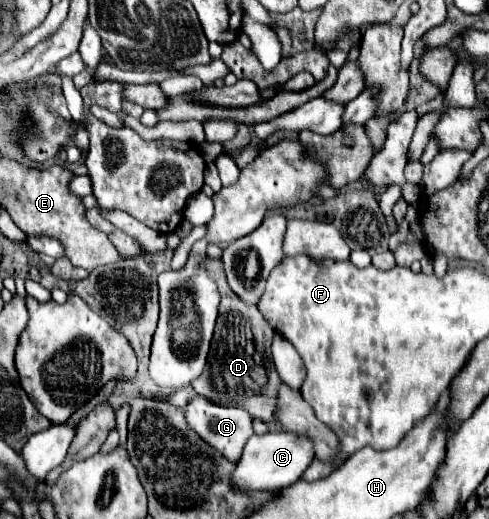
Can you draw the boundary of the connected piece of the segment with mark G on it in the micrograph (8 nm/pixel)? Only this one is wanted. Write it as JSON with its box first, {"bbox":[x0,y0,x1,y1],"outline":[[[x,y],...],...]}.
{"bbox":[183,395,253,461],"outline":[[[195,395],[191,399],[191,403],[183,409],[185,413],[185,419],[187,419],[187,425],[205,441],[209,443],[213,449],[217,449],[225,459],[229,461],[237,461],[247,439],[253,435],[253,429],[251,429],[251,415],[247,415],[247,411],[239,409],[239,407],[219,407],[215,403],[211,403],[209,399],[201,397],[201,395]]]}

